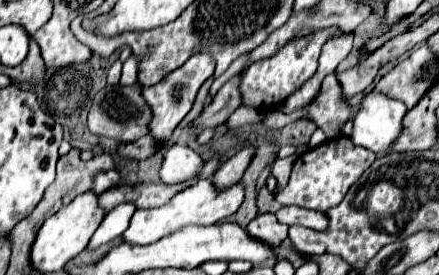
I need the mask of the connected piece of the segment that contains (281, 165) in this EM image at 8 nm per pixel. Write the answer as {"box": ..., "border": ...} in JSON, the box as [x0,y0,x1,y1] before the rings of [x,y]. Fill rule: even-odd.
{"box":[271,155,297,196],"border":[[[291,155],[291,157],[285,157],[285,159],[275,159],[275,161],[273,161],[271,173],[273,173],[273,177],[277,177],[278,181],[278,187],[273,193],[274,196],[287,185],[289,173],[291,173],[291,165],[293,165],[295,159],[297,159],[297,157]]]}

